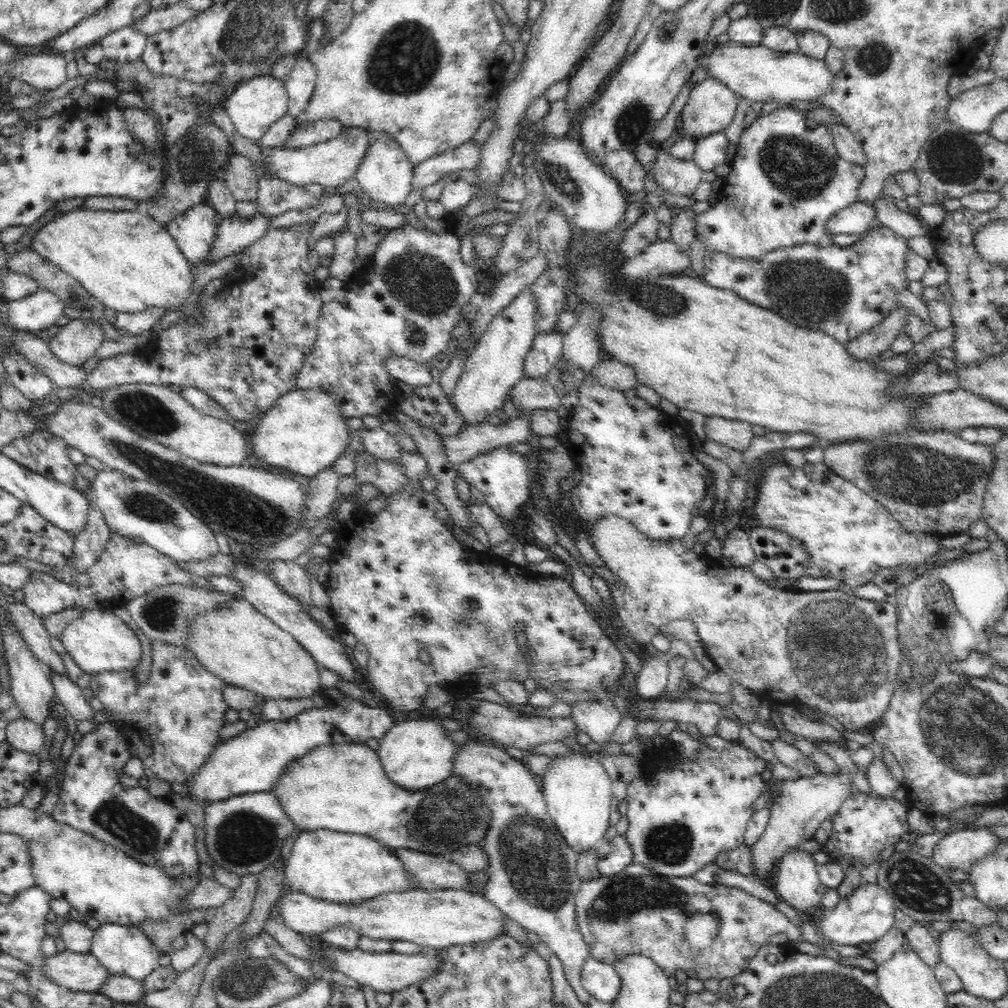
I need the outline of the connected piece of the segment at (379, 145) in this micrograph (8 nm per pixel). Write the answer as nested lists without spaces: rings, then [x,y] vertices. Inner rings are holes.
[[[375,132],[370,133],[368,148],[353,177],[358,180],[362,190],[370,195],[370,200],[381,203],[378,208],[396,210],[399,205],[406,204],[407,196],[413,190],[411,182],[414,167],[394,136]]]

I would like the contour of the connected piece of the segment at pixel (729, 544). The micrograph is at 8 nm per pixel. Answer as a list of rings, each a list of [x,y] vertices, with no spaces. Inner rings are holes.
[[[736,528],[728,530],[728,536],[723,544],[723,562],[731,566],[746,568],[757,560],[750,545],[747,529]]]

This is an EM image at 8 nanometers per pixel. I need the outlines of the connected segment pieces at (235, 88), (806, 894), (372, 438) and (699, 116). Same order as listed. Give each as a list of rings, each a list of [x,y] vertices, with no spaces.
[[[258,75],[230,86],[223,98],[222,106],[230,115],[232,123],[240,136],[259,141],[268,128],[287,114],[288,95],[283,80],[270,75]]]
[[[798,849],[786,853],[786,856],[777,864],[771,886],[780,901],[793,906],[801,915],[806,915],[810,908],[822,908],[822,897],[827,891],[827,887],[818,878],[812,853]]]
[[[382,427],[361,429],[359,432],[363,447],[376,458],[382,458],[389,462],[401,462],[400,452],[402,448],[395,441],[395,438],[390,435]]]
[[[709,76],[691,90],[682,109],[682,129],[690,138],[702,138],[724,131],[736,115],[739,96]]]

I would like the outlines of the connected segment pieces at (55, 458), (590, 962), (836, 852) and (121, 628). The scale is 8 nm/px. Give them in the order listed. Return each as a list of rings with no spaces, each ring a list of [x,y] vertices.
[[[40,429],[32,431],[26,436],[15,438],[12,442],[2,446],[1,451],[13,462],[26,466],[26,469],[75,488],[74,477],[77,473],[77,466],[70,461],[65,446],[64,439],[58,437],[58,435],[53,435],[48,429]]]
[[[590,957],[582,964],[580,983],[600,1003],[613,1003],[620,994],[622,984],[613,966]]]
[[[858,790],[852,791],[832,817],[832,833],[822,844],[822,851],[830,856],[830,862],[837,862],[838,856],[846,855],[854,858],[854,866],[861,868],[857,864],[858,861],[862,863],[862,867],[868,866],[876,860],[882,850],[909,834],[906,819],[908,811],[909,808],[894,797],[881,797],[874,792],[866,794]]]
[[[86,609],[86,612],[82,612],[65,626],[59,638],[74,662],[88,674],[102,671],[134,671],[142,656],[138,635],[113,611]]]

